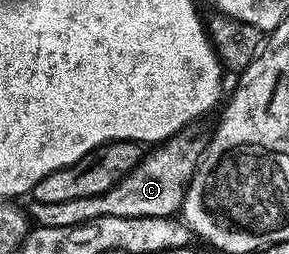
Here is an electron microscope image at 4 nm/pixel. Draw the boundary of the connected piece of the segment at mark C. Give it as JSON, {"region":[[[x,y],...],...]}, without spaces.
{"region":[[[192,131],[176,132],[170,140],[146,151],[141,161],[111,190],[91,194],[91,198],[71,198],[71,202],[34,203],[31,216],[40,226],[75,226],[91,222],[91,218],[173,218],[181,211],[181,204],[189,192],[189,183],[203,155],[202,145],[193,144]]]}

